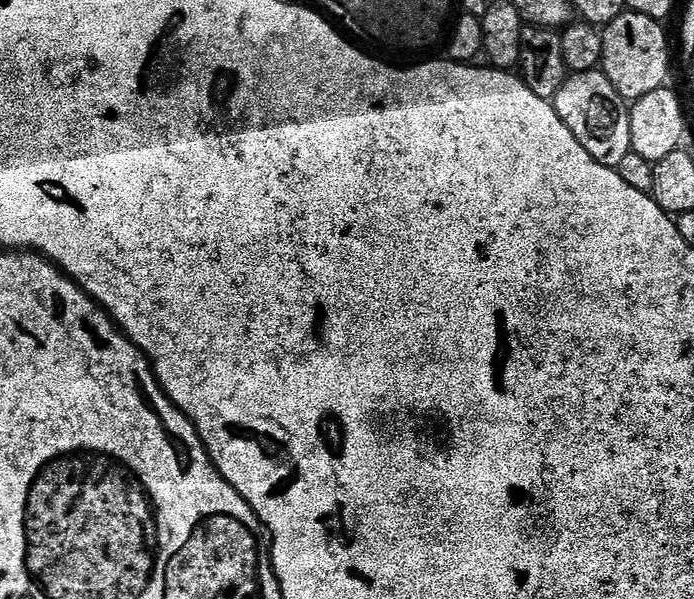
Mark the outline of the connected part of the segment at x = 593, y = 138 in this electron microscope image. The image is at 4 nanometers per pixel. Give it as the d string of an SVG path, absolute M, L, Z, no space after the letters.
M603 71L569 75L558 90L554 107L570 134L574 134L574 138L578 138L581 146L602 166L616 169L618 162L622 162L622 158L632 151L629 105L620 97L618 90L610 86Z

